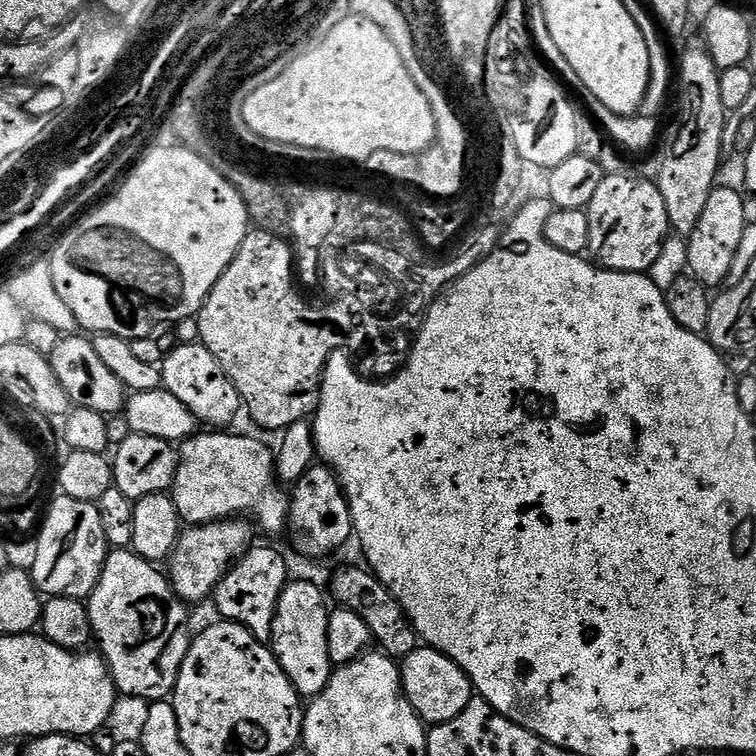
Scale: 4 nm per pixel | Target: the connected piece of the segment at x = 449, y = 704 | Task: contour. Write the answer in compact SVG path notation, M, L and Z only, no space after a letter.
M417 646L409 656L403 657L400 677L404 697L428 726L458 718L458 714L462 714L462 710L466 710L468 703L474 698L474 689L468 675L454 661L446 658L446 654L427 646Z

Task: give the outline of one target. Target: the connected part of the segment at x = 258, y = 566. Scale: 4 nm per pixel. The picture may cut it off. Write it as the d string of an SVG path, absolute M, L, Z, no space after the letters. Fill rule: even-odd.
M253 546L232 565L224 575L222 582L216 584L214 601L220 620L229 620L231 624L241 624L254 638L268 642L272 638L272 627L276 617L276 607L284 585L289 583L288 564L272 548Z

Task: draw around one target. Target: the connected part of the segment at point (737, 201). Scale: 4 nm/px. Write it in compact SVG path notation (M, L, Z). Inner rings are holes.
M723 186L713 188L710 198L706 198L698 226L694 226L691 236L687 237L688 272L692 279L705 286L723 285L726 274L734 263L734 253L738 251L742 230L746 230L749 223L748 208L734 189Z

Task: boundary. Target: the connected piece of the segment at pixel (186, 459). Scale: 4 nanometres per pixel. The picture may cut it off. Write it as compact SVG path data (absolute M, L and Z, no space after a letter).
M200 430L197 431L195 436L188 437L187 440L183 441L179 445L178 455L179 460L177 462L177 472L176 476L173 479L172 485L170 487L170 495L172 497L172 501L174 502L174 506L178 510L178 514L180 515L181 521L185 525L195 526L197 524L209 524L210 522L214 522L215 520L226 520L229 518L240 518L245 514L244 512L252 511L254 515L256 515L255 523L258 525L260 523L260 528L264 532L269 532L270 535L276 536L285 531L288 527L288 498L289 493L287 491L284 492L279 488L281 485L277 483L277 475L276 475L276 462L274 459L273 449L268 449L266 445L263 444L260 440L255 440L252 436L231 436L231 431L228 430Z

